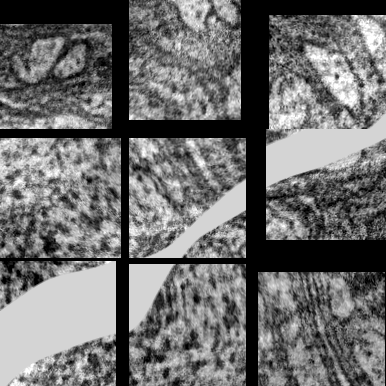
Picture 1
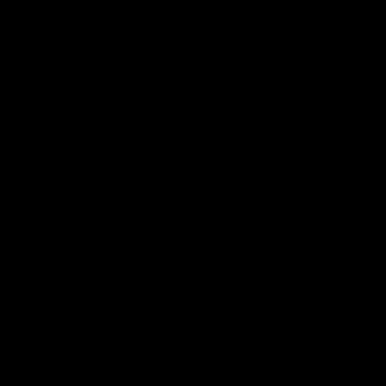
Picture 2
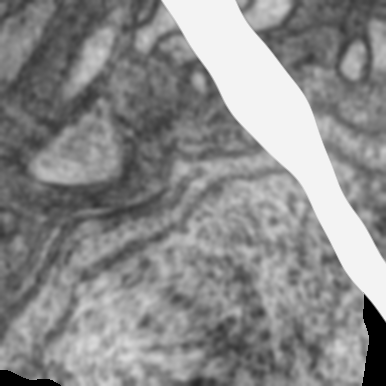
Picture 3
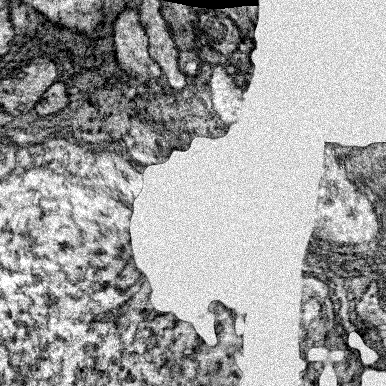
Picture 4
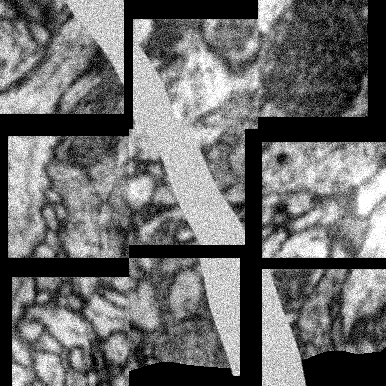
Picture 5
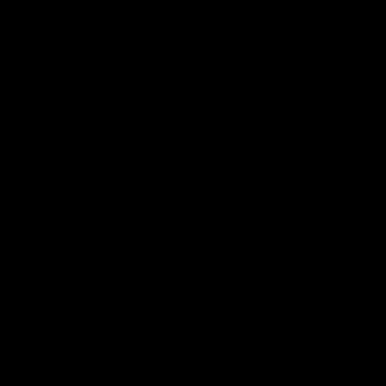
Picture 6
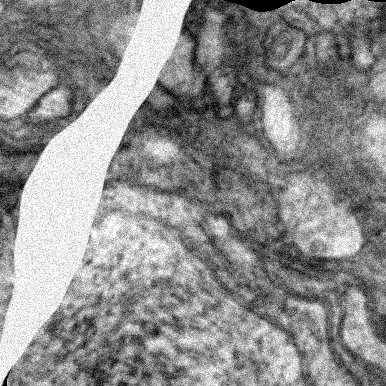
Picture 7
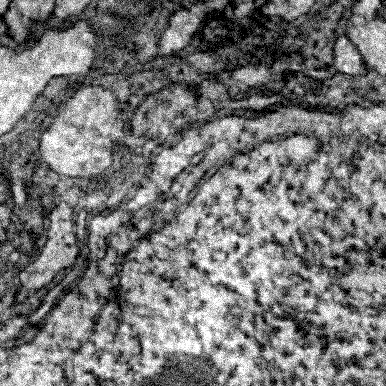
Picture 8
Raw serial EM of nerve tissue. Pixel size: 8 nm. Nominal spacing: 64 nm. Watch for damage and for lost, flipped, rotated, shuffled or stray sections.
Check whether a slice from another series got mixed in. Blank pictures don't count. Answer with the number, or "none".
5

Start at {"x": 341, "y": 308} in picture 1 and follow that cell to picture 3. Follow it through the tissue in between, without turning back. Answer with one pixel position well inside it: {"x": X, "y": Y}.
{"x": 18, "y": 244}

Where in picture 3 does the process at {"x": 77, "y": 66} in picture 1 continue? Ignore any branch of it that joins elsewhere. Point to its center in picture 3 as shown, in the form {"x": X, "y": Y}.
{"x": 352, "y": 64}

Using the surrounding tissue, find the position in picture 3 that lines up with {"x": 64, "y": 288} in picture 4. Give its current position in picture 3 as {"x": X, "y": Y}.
{"x": 280, "y": 259}

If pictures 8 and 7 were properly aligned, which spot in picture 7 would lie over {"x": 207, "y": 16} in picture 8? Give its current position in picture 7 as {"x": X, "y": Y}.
{"x": 256, "y": 97}

